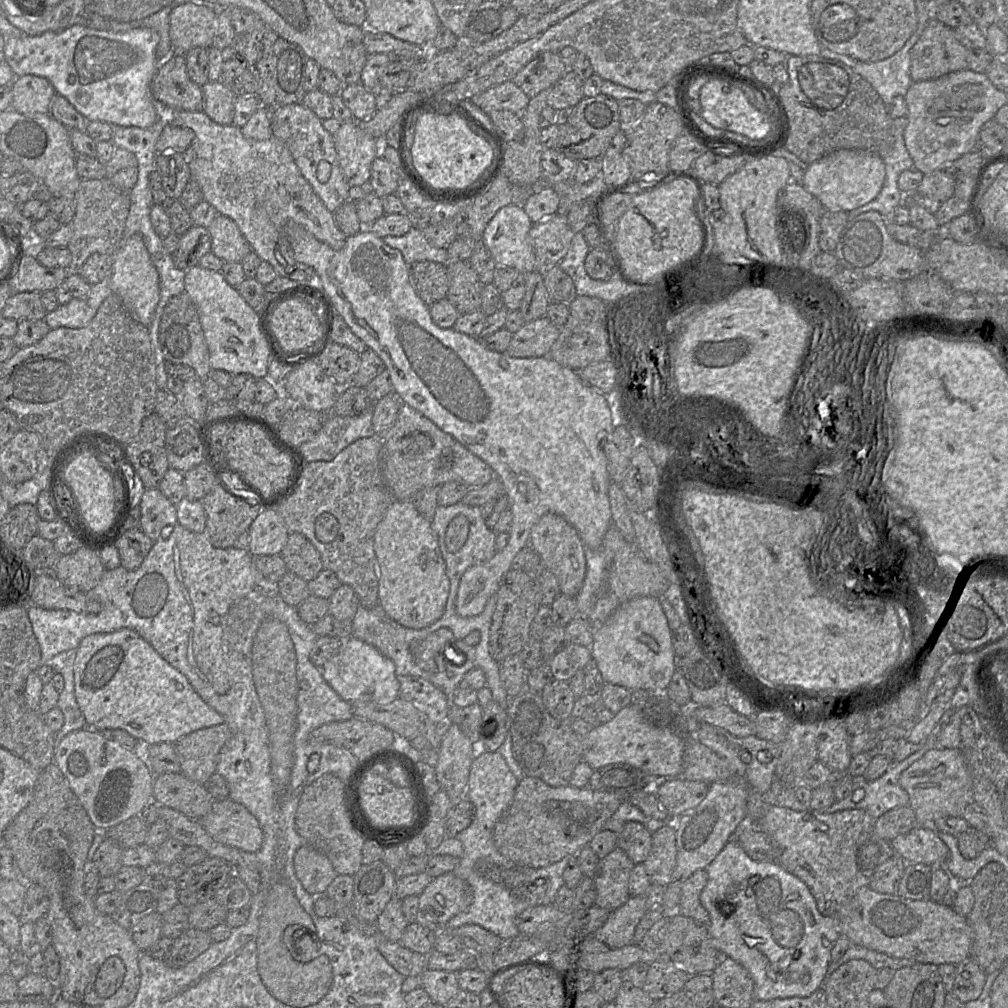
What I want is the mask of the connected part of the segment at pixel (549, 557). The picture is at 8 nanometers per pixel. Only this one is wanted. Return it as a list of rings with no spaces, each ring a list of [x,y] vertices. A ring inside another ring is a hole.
[[[547,513],[532,527],[529,547],[541,556],[545,568],[556,576],[561,592],[576,597],[586,575],[585,544],[577,530],[564,517]]]

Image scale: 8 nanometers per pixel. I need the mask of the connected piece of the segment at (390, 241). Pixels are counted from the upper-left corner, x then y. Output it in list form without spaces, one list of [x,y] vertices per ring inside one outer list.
[[[414,225],[403,236],[385,236],[382,240],[403,255],[407,264],[417,261],[449,262],[447,249],[432,246],[426,239],[422,228]]]

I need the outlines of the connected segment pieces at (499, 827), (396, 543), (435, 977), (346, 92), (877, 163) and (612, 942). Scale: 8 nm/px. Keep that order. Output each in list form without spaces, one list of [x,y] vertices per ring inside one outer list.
[[[536,777],[519,780],[513,800],[496,823],[493,842],[516,866],[542,868],[575,856],[588,846],[627,797],[588,787],[550,786]]]
[[[394,500],[374,534],[379,565],[379,607],[396,623],[422,629],[440,619],[450,590],[446,564],[432,521],[422,516],[411,500]]]
[[[426,969],[419,975],[421,987],[427,992],[432,1002],[446,1005],[461,990],[457,973]]]
[[[362,83],[343,85],[339,95],[351,111],[354,120],[364,121],[377,111],[377,96]]]
[[[840,149],[809,164],[802,186],[828,211],[851,211],[871,202],[881,191],[885,179],[883,159],[869,151]]]
[[[644,895],[632,896],[625,905],[611,911],[606,924],[595,934],[598,941],[610,948],[641,945],[642,937],[637,932],[641,919],[650,910]]]

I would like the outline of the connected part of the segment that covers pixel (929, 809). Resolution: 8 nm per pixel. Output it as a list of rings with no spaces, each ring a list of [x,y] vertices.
[[[934,748],[905,769],[899,778],[900,785],[909,796],[909,806],[915,812],[918,826],[933,826],[941,817],[962,817],[965,808],[973,801],[973,782],[961,749]]]

